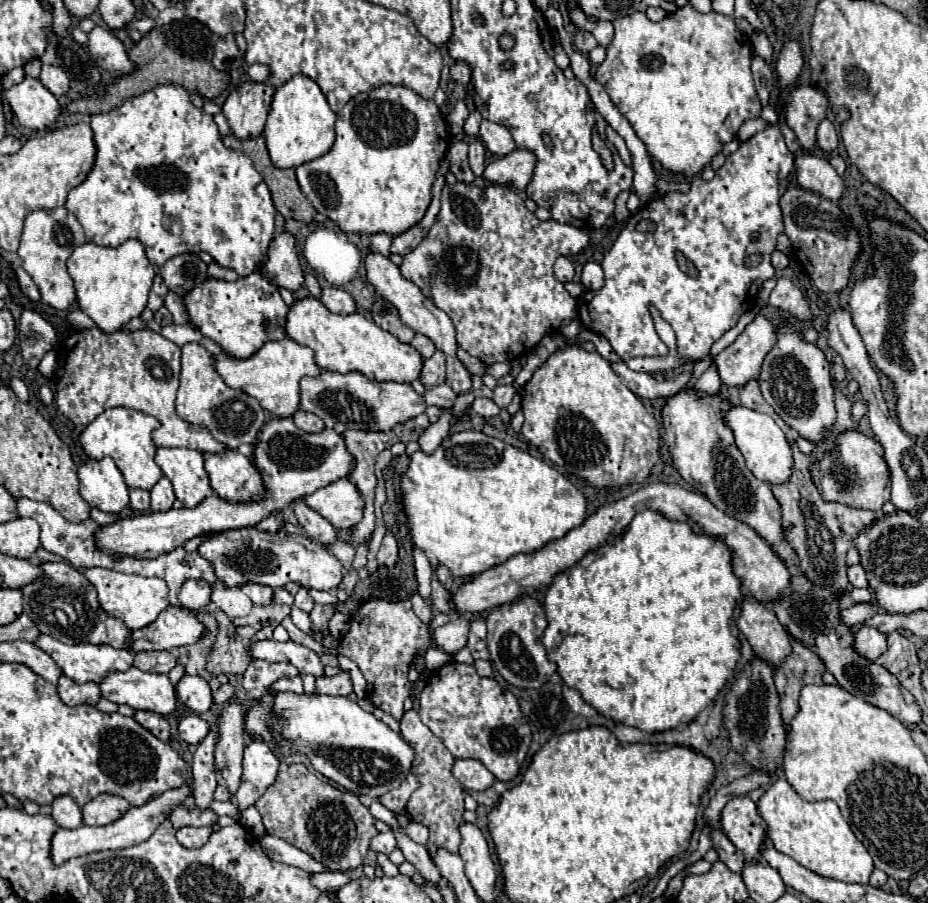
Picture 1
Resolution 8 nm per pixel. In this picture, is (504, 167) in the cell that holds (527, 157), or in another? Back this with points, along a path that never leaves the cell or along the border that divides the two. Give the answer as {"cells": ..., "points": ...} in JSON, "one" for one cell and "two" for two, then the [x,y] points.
{"cells":"one","points":[[513,163]]}

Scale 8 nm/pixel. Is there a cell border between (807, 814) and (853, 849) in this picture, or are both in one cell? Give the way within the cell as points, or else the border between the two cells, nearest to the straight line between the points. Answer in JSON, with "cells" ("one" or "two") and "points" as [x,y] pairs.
{"cells":"one","points":[[832,831]]}

